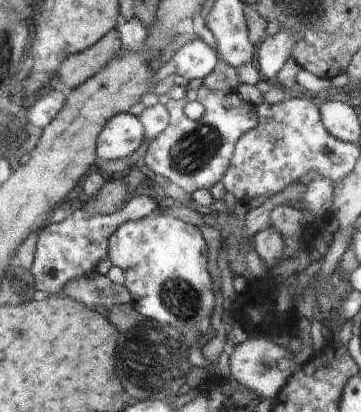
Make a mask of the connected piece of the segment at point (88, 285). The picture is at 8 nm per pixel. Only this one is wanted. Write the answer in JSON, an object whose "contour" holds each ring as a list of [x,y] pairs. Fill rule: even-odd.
{"contour":[[[99,272],[71,280],[62,289],[62,295],[83,302],[90,309],[108,311],[113,305],[132,304],[132,295],[123,284],[116,284]]]}

